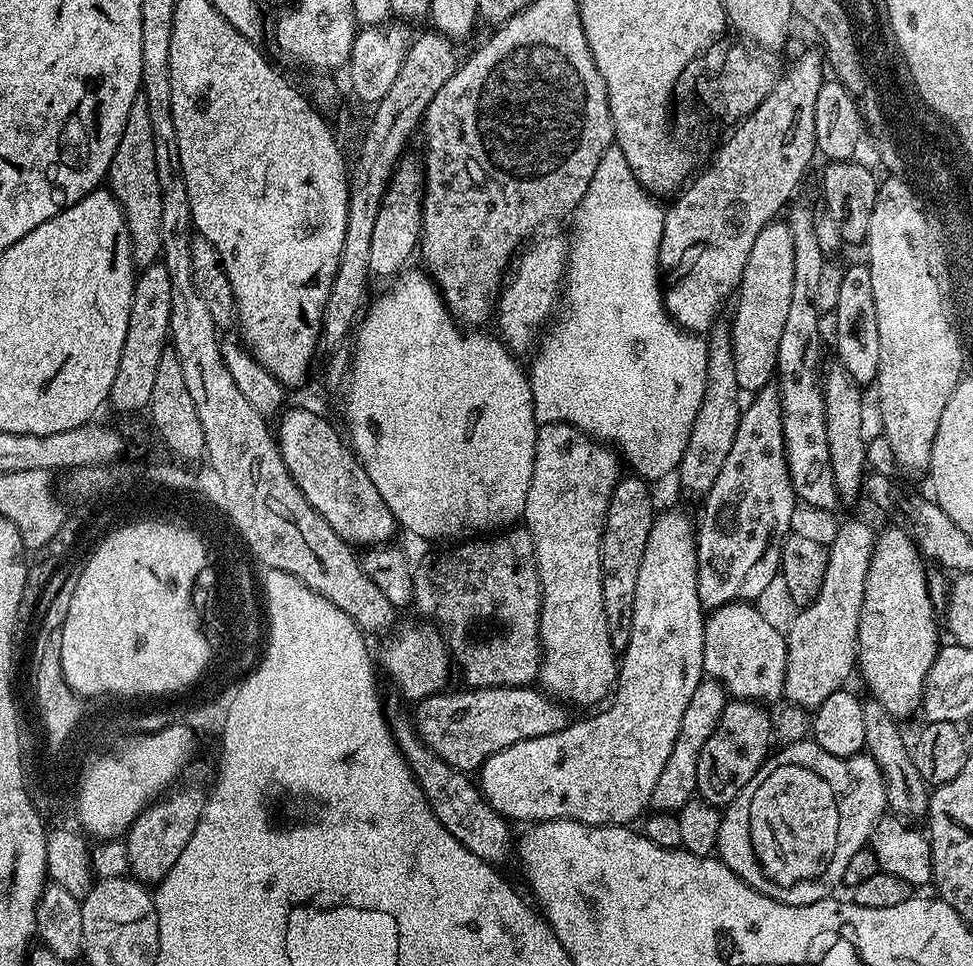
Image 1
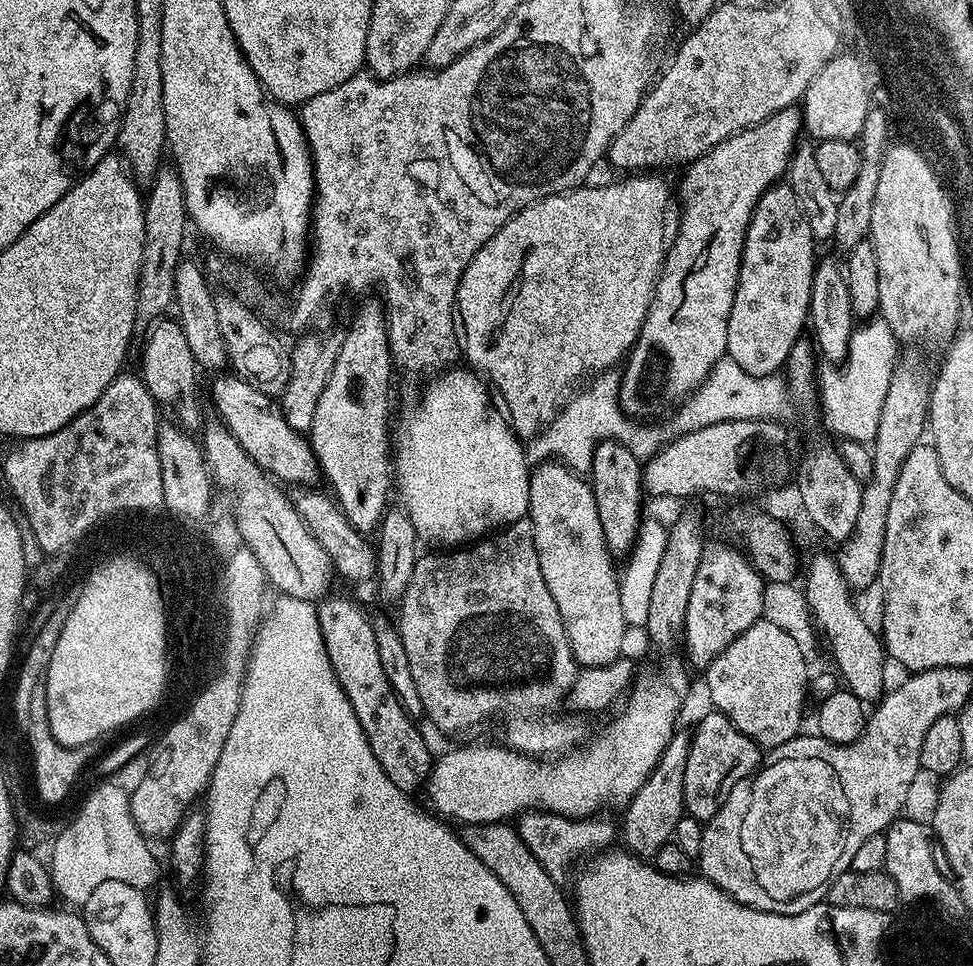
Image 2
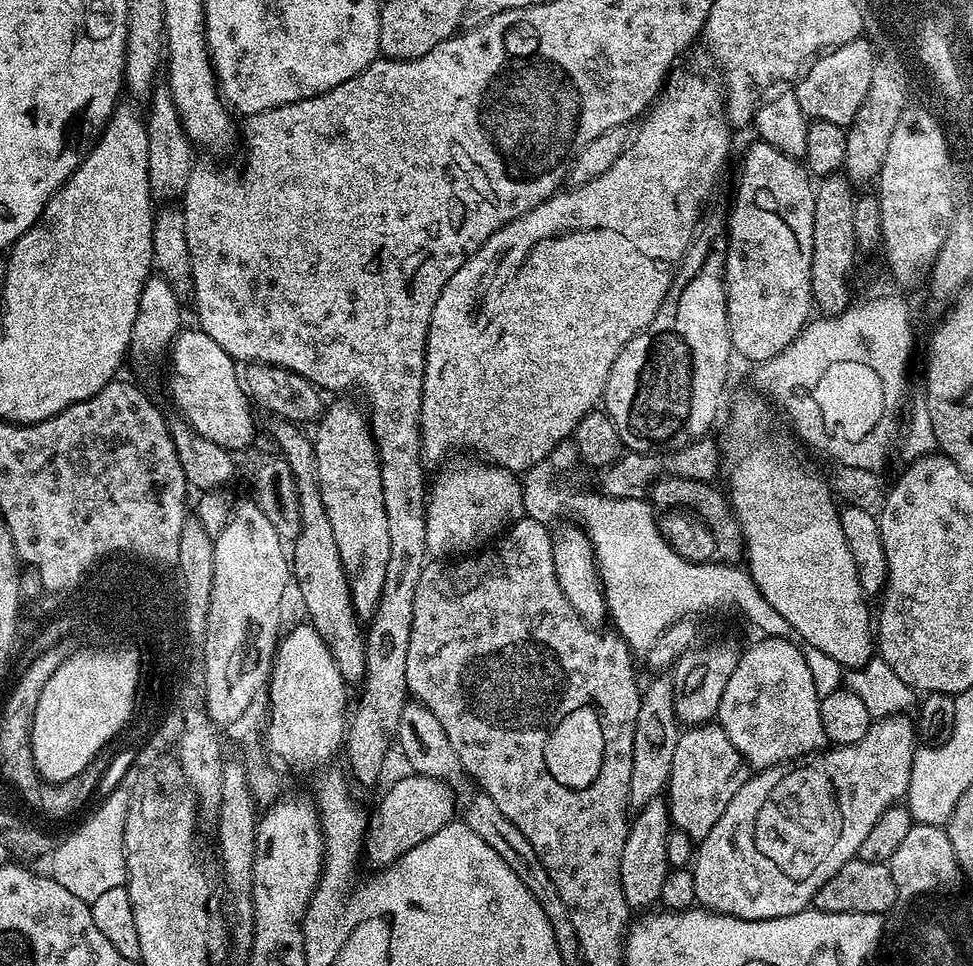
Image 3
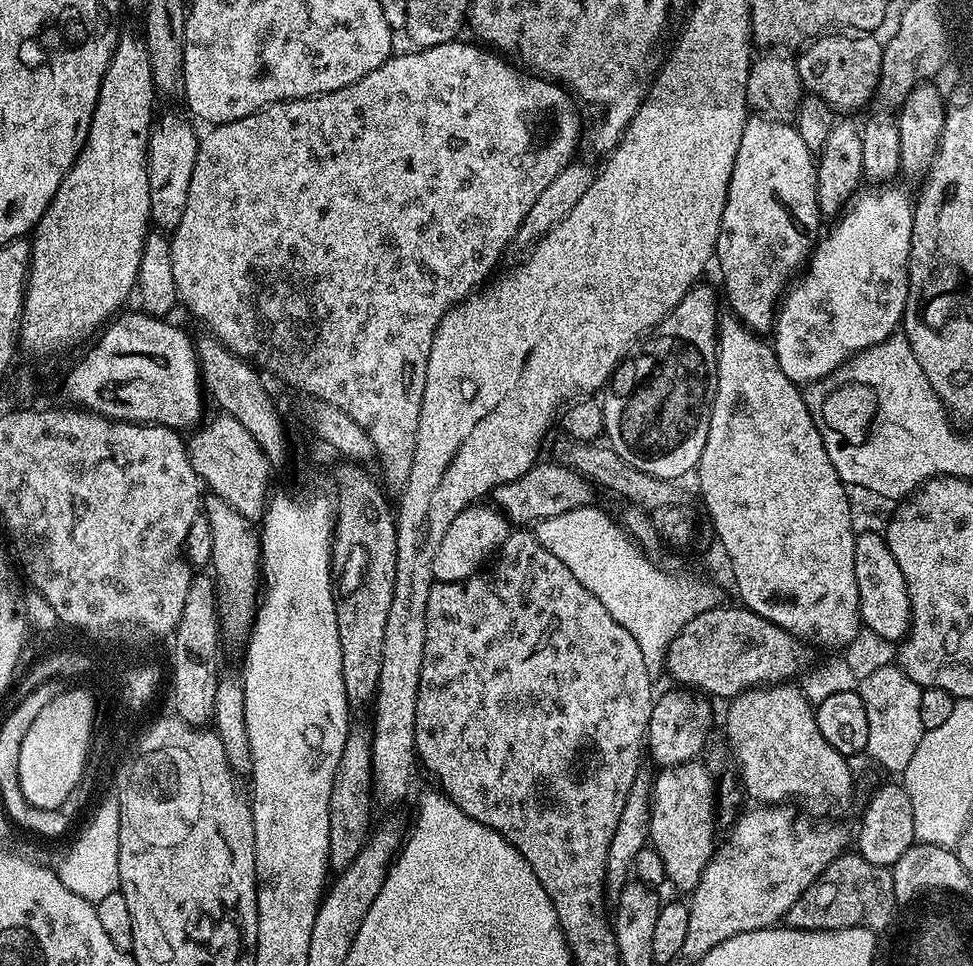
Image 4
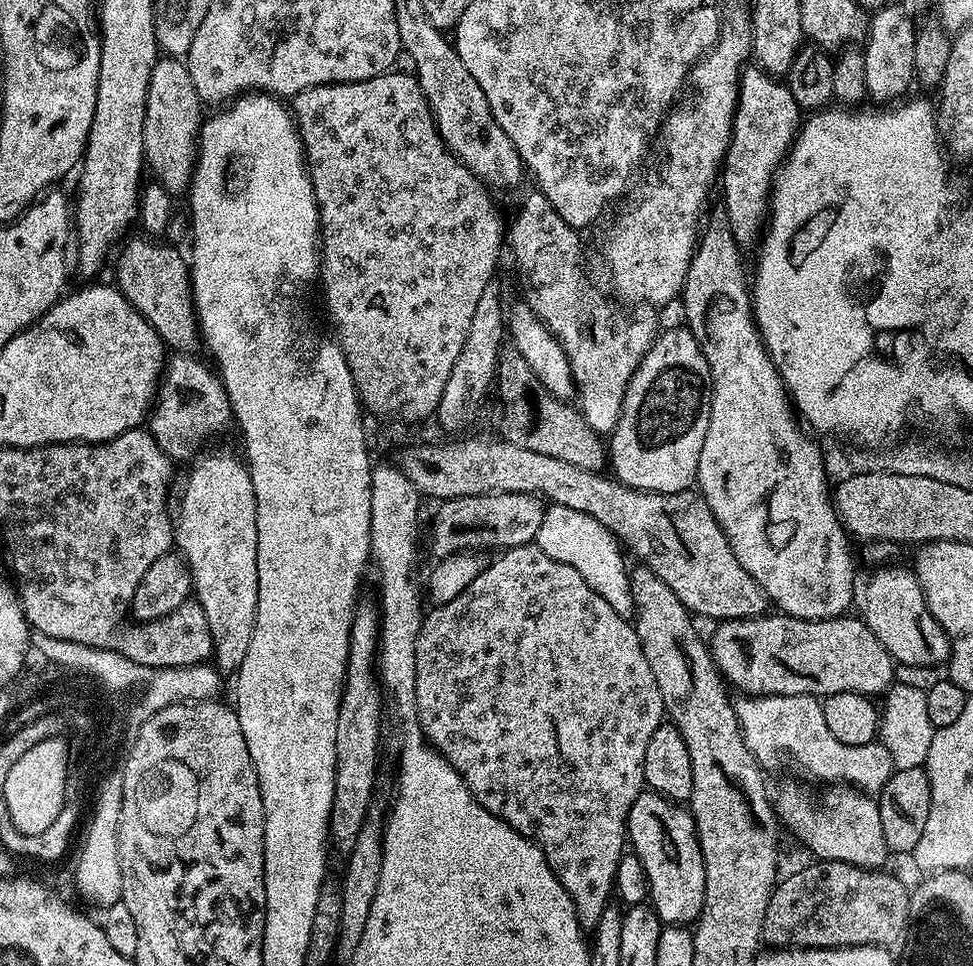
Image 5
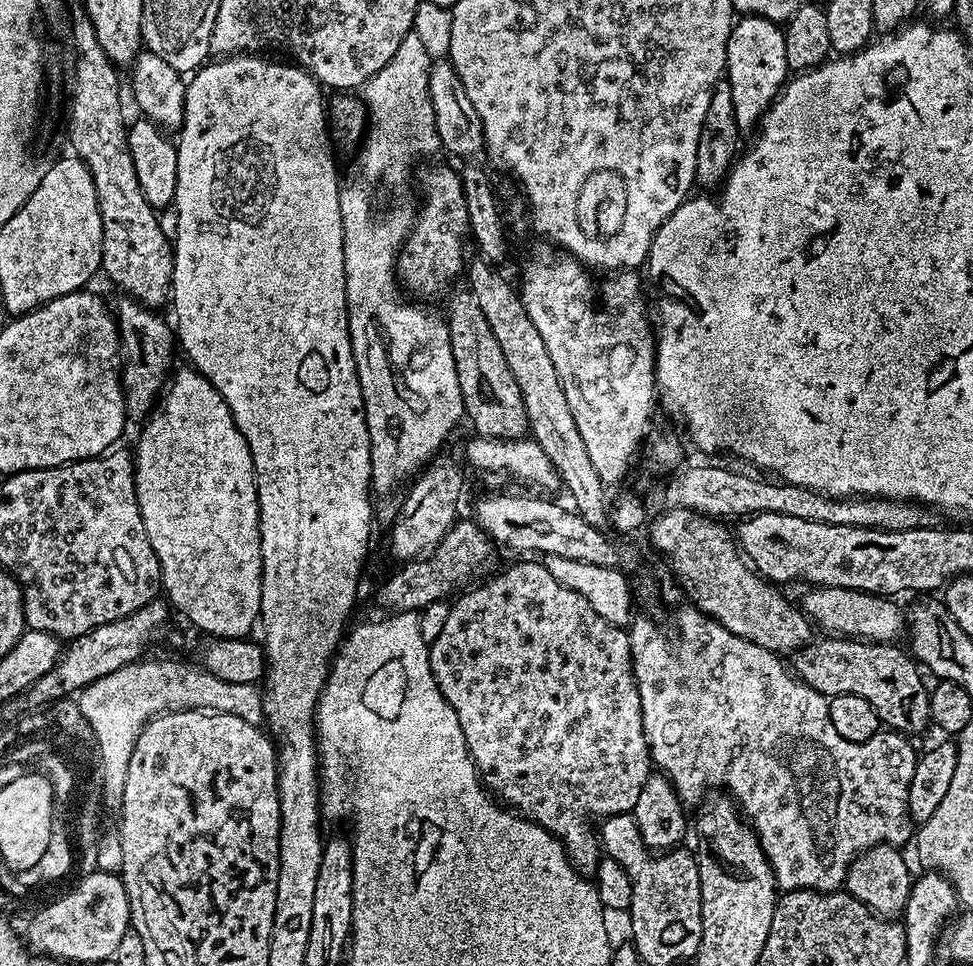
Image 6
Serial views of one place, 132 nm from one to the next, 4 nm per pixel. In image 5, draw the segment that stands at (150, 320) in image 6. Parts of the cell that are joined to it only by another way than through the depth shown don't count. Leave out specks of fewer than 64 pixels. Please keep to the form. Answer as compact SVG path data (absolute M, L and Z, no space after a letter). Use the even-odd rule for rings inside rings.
M176 352L167 357L156 398L146 421L147 431L152 433L154 442L158 442L160 449L174 462L191 461L201 451L200 443L207 436L222 431L234 420L232 404L228 401L219 375L196 358L186 352Z

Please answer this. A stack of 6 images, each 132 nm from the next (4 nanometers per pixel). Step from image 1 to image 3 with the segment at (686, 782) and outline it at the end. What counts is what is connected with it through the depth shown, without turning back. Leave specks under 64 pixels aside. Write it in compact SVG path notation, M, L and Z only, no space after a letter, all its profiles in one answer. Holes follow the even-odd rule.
M655 798L645 804L639 805L640 812L631 817L628 826L626 846L622 846L622 894L626 898L629 909L647 909L655 905L660 898L662 881L666 878L670 867L670 847L668 848L668 828L670 817L668 802L664 798ZM653 903L653 904L652 904ZM647 904L652 904L648 905Z

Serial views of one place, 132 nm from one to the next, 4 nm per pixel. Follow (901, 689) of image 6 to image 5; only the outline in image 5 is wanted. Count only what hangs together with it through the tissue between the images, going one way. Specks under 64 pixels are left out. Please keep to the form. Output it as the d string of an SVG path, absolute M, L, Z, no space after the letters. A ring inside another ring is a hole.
M775 614L747 616L745 620L721 620L715 625L716 633L710 639L712 661L723 679L733 689L749 697L757 696L815 696L827 698L843 692L863 692L875 697L875 692L884 694L892 687L894 661L888 651L874 638L863 619L848 620L796 620L793 616Z

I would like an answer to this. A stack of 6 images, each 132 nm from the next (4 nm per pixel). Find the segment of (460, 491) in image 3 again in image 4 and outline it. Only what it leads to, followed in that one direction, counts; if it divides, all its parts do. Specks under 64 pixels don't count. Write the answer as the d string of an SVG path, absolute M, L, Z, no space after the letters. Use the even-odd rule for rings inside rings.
M477 502L470 508L464 508L450 522L450 530L442 537L442 546L438 546L438 554L434 554L432 569L439 582L458 582L485 567L486 562L493 559L494 553L506 542L510 531L510 521L499 508L487 503Z

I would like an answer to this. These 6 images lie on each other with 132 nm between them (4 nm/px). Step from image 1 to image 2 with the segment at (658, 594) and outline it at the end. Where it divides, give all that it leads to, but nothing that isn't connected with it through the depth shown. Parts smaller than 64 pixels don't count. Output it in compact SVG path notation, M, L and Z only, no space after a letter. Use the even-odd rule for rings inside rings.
M680 660L666 661L653 674L652 680L637 679L627 693L628 705L624 712L618 713L596 737L593 735L587 742L555 758L525 756L524 753L499 743L472 744L469 748L450 749L441 760L439 757L433 763L432 772L426 781L428 796L432 799L431 811L437 817L447 818L449 821L461 820L461 825L467 826L495 824L505 818L516 818L533 810L553 812L559 816L569 816L571 820L578 820L595 817L599 808L612 808L615 804L627 805L632 796L638 794L646 778L652 776L654 766L658 766L662 758L662 750L666 750L672 733L677 731L676 715L688 696L689 669L685 661Z

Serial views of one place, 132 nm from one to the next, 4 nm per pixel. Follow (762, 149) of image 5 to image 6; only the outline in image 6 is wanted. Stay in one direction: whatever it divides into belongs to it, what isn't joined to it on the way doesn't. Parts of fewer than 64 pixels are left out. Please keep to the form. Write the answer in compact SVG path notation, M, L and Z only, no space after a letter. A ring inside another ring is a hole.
M741 15L730 30L726 54L726 79L734 100L734 118L739 131L746 134L751 128L753 131L757 127L758 121L789 79L784 28L761 16Z

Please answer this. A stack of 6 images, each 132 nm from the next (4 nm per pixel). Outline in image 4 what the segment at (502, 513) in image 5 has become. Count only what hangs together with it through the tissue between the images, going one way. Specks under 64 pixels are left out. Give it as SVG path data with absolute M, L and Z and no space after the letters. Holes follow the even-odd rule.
M538 462L522 478L506 482L494 490L495 507L499 508L509 521L516 526L532 526L554 515L565 514L578 507L591 505L596 499L597 489L588 477L563 462L544 464ZM529 524L529 525L528 525Z

